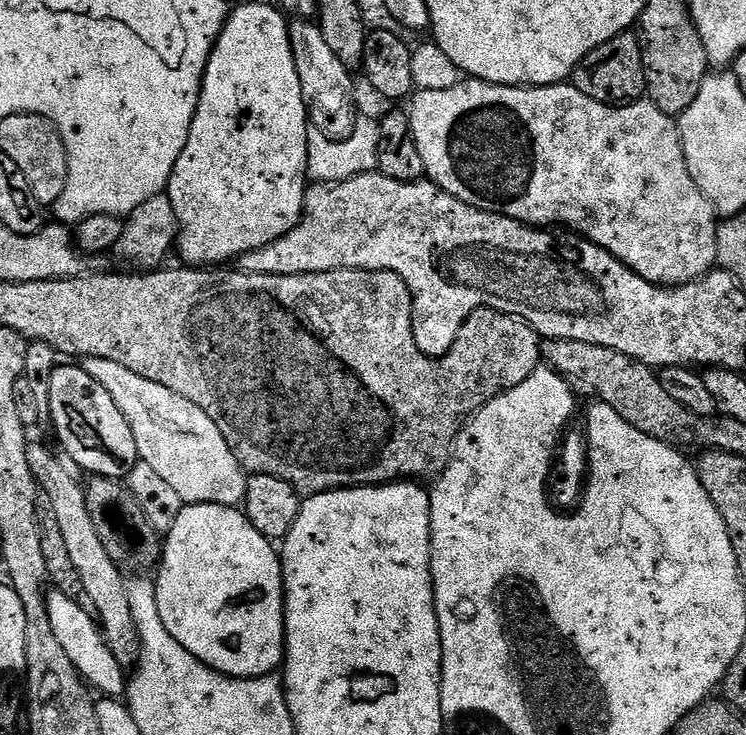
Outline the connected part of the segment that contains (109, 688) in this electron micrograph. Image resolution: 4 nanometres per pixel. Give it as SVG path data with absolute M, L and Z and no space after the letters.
M55 590L49 591L46 596L50 626L54 630L57 642L62 645L62 651L70 657L70 662L78 670L80 679L104 698L120 698L124 692L124 676L126 669L118 666L114 654L110 654L104 634L100 631L99 623L91 611L80 606L79 599L72 599Z

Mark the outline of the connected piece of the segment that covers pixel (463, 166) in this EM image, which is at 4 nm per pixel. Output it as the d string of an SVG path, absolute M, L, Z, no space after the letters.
M464 78L450 90L417 91L411 97L406 111L410 118L410 130L414 134L414 142L418 146L418 154L422 154L425 177L442 190L446 190L446 194L454 194L454 198L466 202L466 206L474 206L478 210L487 212L500 212L503 216L521 220L523 224L529 226L561 224L564 228L573 228L583 239L604 248L627 268L634 270L634 274L662 288L677 288L679 284L700 280L717 267L718 217L716 211L712 209L712 203L704 197L698 182L694 182L686 166L686 154L682 150L679 123L662 110L658 110L658 106L654 106L651 100L645 98L631 104L613 106L594 102L594 98L586 98L586 94L582 94L582 90L575 88L571 82L551 84L545 88L527 86L515 88L505 84L488 84L485 80Z

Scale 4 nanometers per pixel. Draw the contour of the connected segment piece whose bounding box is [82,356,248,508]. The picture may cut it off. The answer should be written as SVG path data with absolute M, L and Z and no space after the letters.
M85 356L82 367L114 398L114 406L122 410L122 418L126 418L130 434L134 434L140 460L149 463L185 505L217 504L227 508L243 505L248 476L206 410L194 406L190 398L182 398L182 394L174 394L174 390L134 374L134 370L126 370L122 362Z

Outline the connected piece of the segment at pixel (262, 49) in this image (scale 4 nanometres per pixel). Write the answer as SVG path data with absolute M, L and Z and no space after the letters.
M275 3L244 4L241 8L231 9L228 21L216 40L214 50L210 54L210 62L206 66L206 74L202 82L202 90L198 98L198 106L194 114L194 122L190 122L190 138L186 138L186 150L182 150L182 158L172 171L172 177L166 189L166 195L172 199L176 211L177 234L175 243L180 248L180 256L188 266L224 266L227 260L235 261L247 252L258 250L262 246L272 244L282 238L300 220L304 213L304 197L308 195L310 177L308 174L308 107L302 94L302 82L298 82L298 66L294 66L294 50L290 46L288 33L289 21L285 13Z

